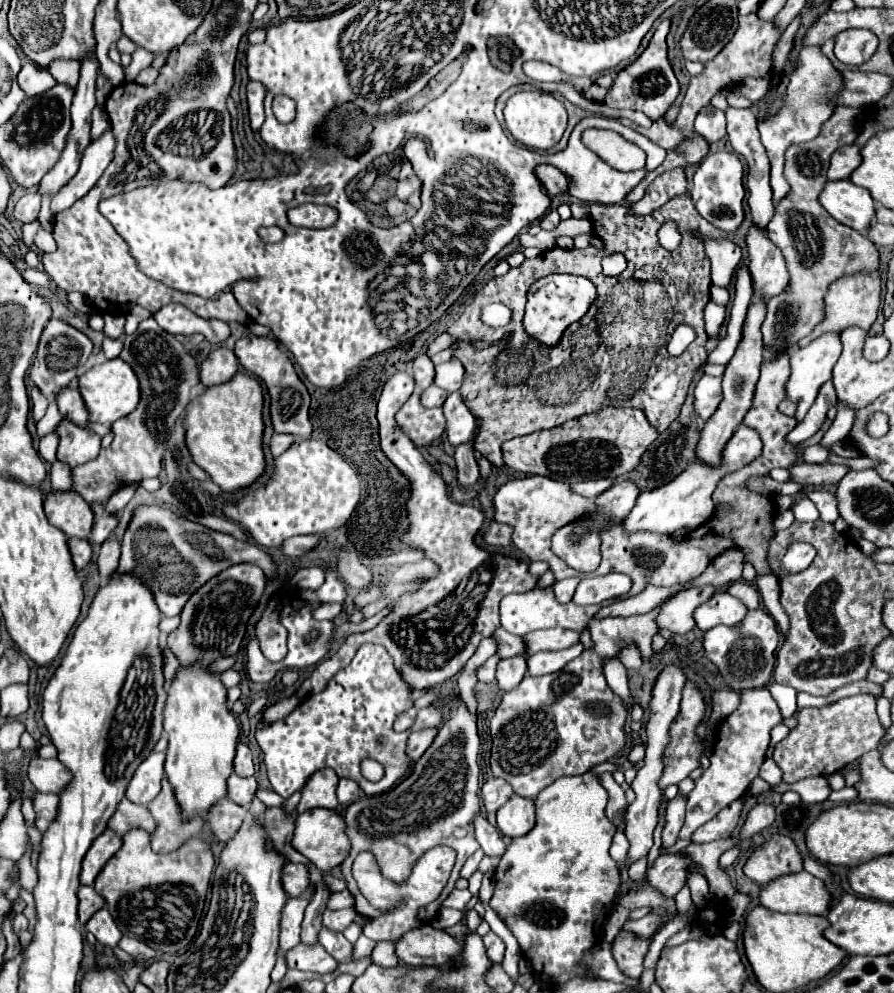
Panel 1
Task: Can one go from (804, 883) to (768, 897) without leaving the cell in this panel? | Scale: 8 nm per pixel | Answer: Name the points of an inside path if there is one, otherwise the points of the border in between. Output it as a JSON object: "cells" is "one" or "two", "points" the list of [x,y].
{"cells":"one","points":[[788,890]]}

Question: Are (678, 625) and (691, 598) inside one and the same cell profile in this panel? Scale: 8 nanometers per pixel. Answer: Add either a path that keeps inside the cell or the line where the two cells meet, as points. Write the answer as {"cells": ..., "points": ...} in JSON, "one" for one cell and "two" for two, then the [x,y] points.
{"cells":"one","points":[[679,612]]}

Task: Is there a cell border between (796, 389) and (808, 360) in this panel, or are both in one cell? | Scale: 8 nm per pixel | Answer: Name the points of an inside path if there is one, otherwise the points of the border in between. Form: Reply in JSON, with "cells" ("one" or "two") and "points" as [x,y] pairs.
{"cells":"one","points":[[808,375]]}

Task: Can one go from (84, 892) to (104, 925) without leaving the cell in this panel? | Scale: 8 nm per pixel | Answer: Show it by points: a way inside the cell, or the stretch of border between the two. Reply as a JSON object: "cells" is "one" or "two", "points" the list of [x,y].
{"cells":"two","points":[[83,928],[87,924],[87,921],[89,921],[89,919],[97,911],[99,911],[99,909],[102,909],[105,906]]}

